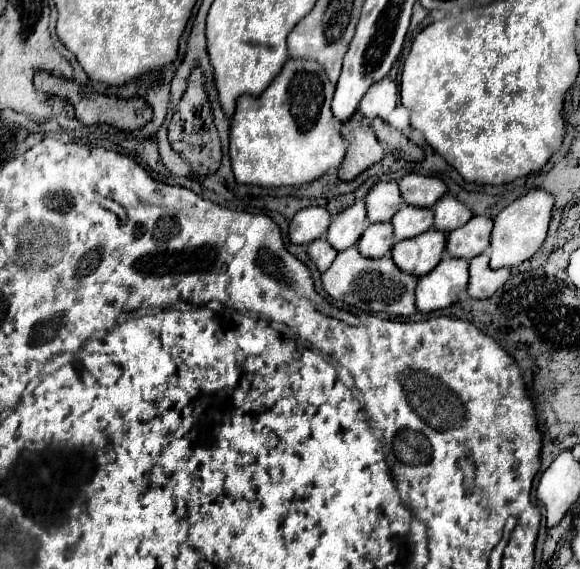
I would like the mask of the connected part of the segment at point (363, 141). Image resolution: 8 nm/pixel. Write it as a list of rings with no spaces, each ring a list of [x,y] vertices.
[[[360,111],[342,125],[342,131],[348,131],[348,153],[338,169],[338,177],[342,181],[352,181],[378,163],[384,157],[384,151],[372,133],[370,121]]]

